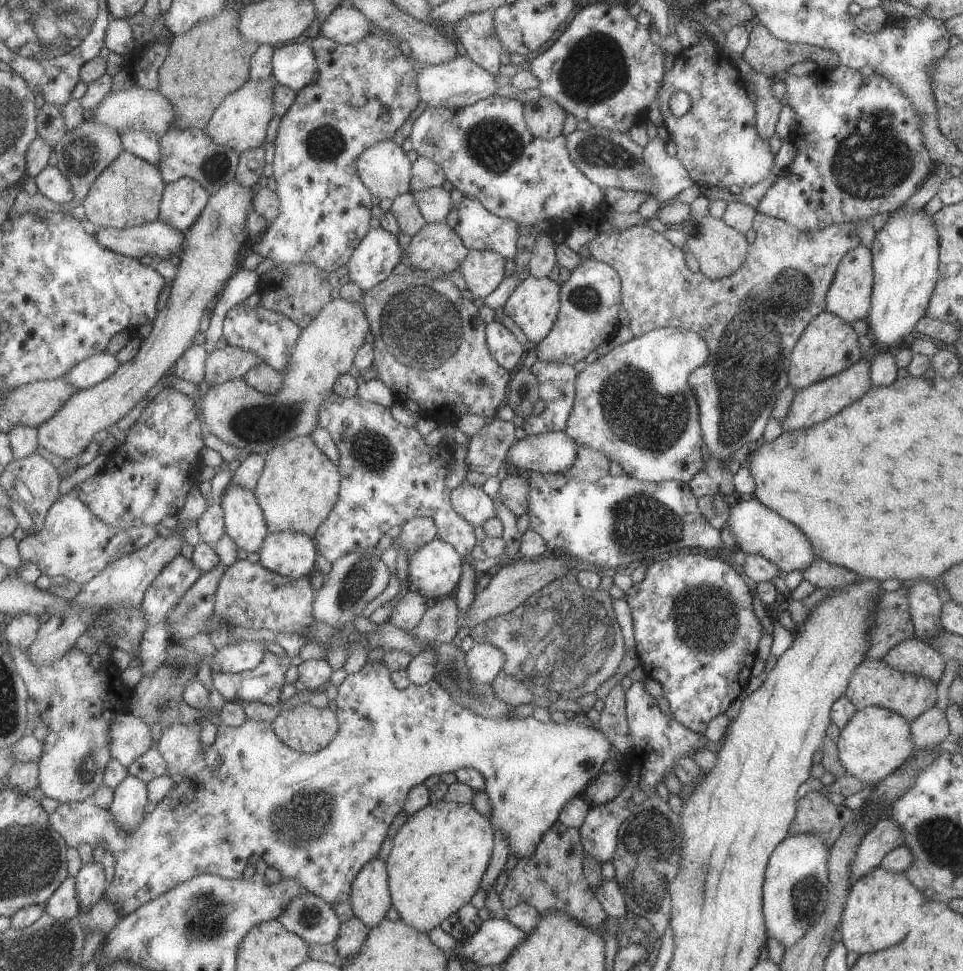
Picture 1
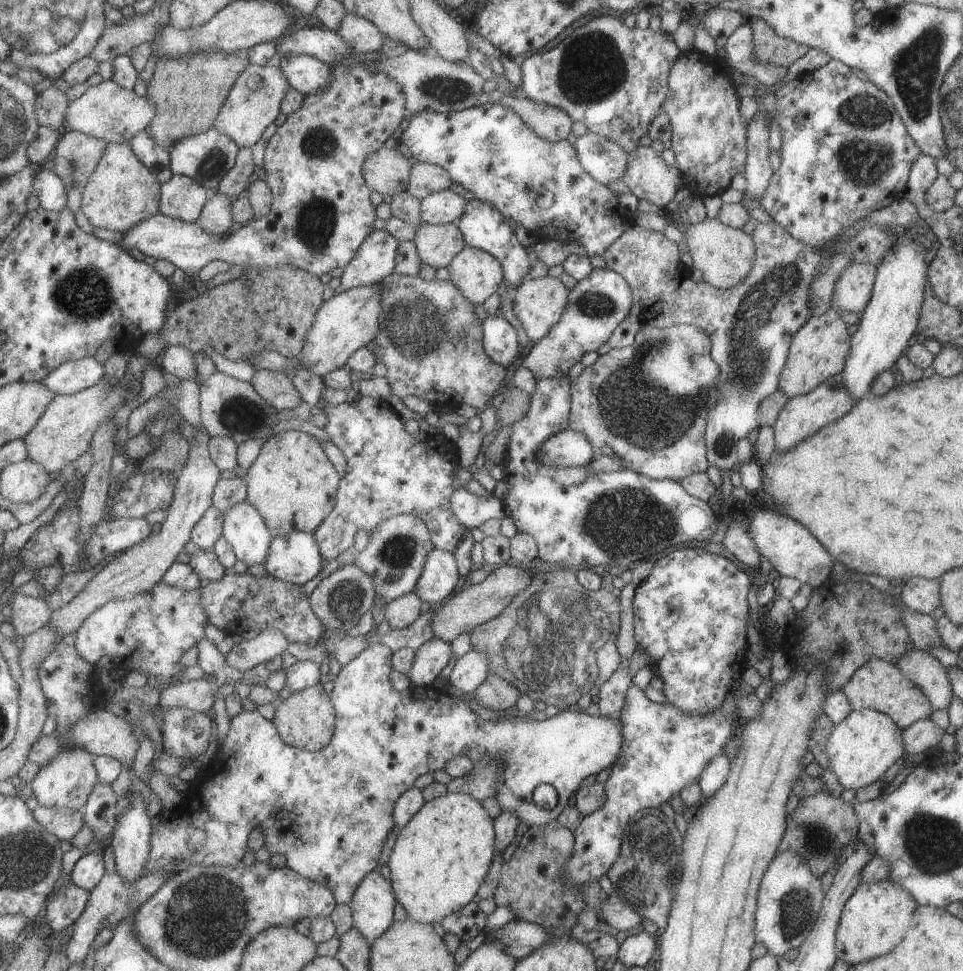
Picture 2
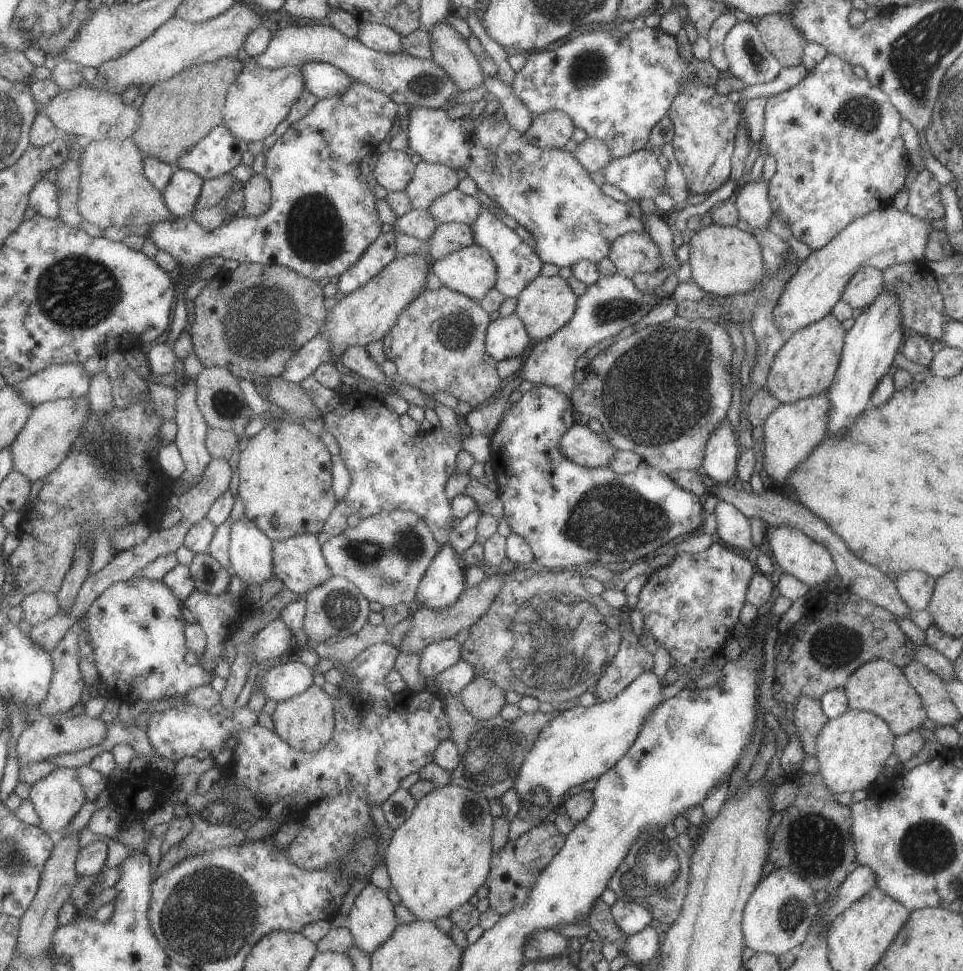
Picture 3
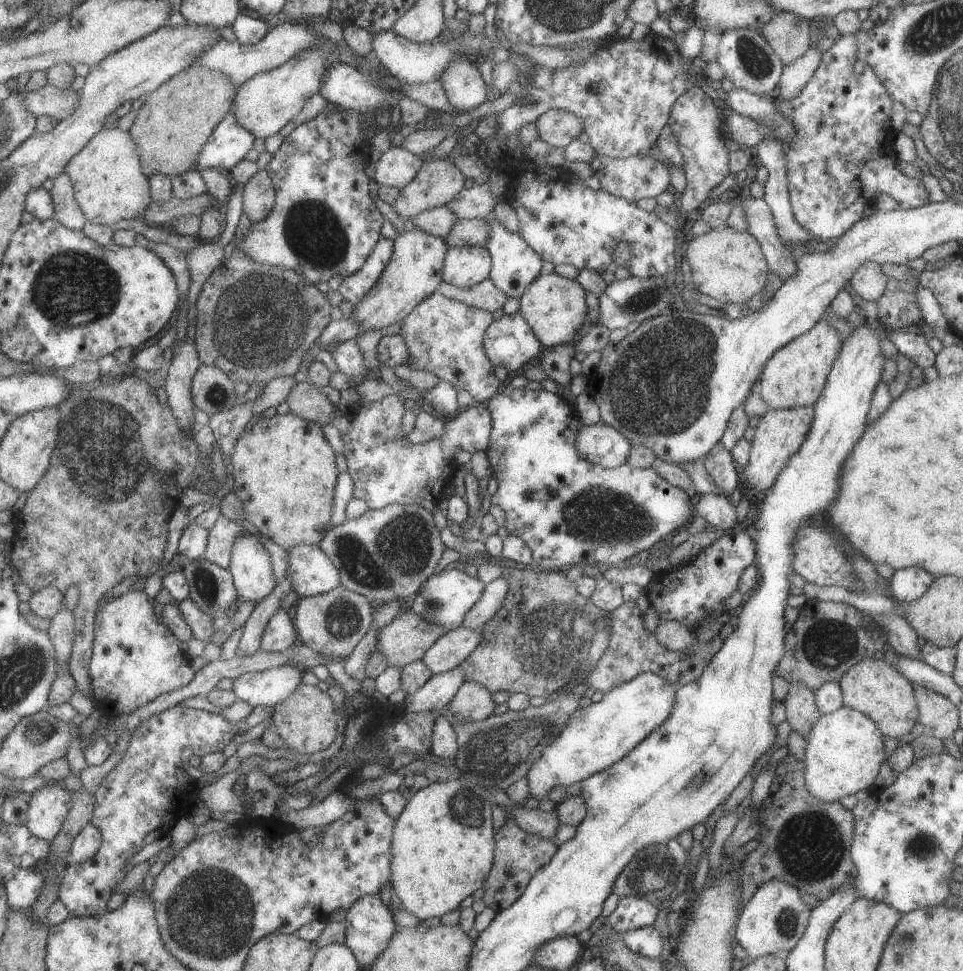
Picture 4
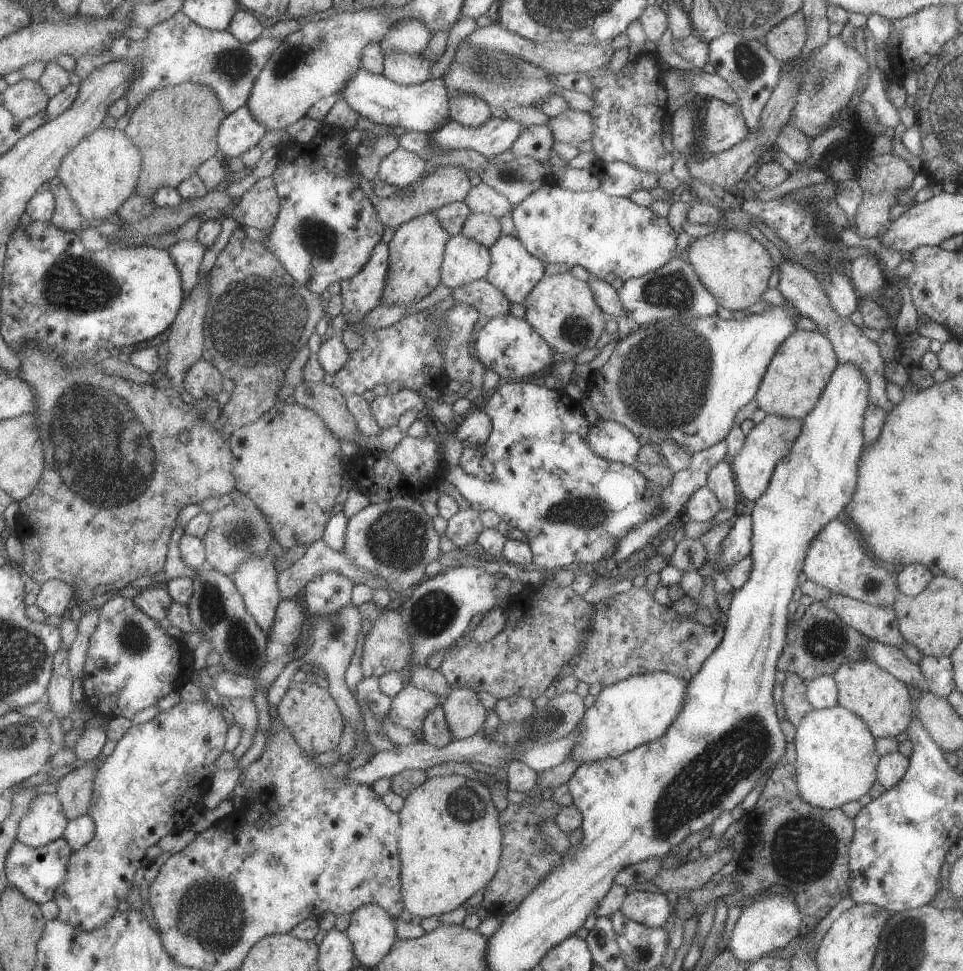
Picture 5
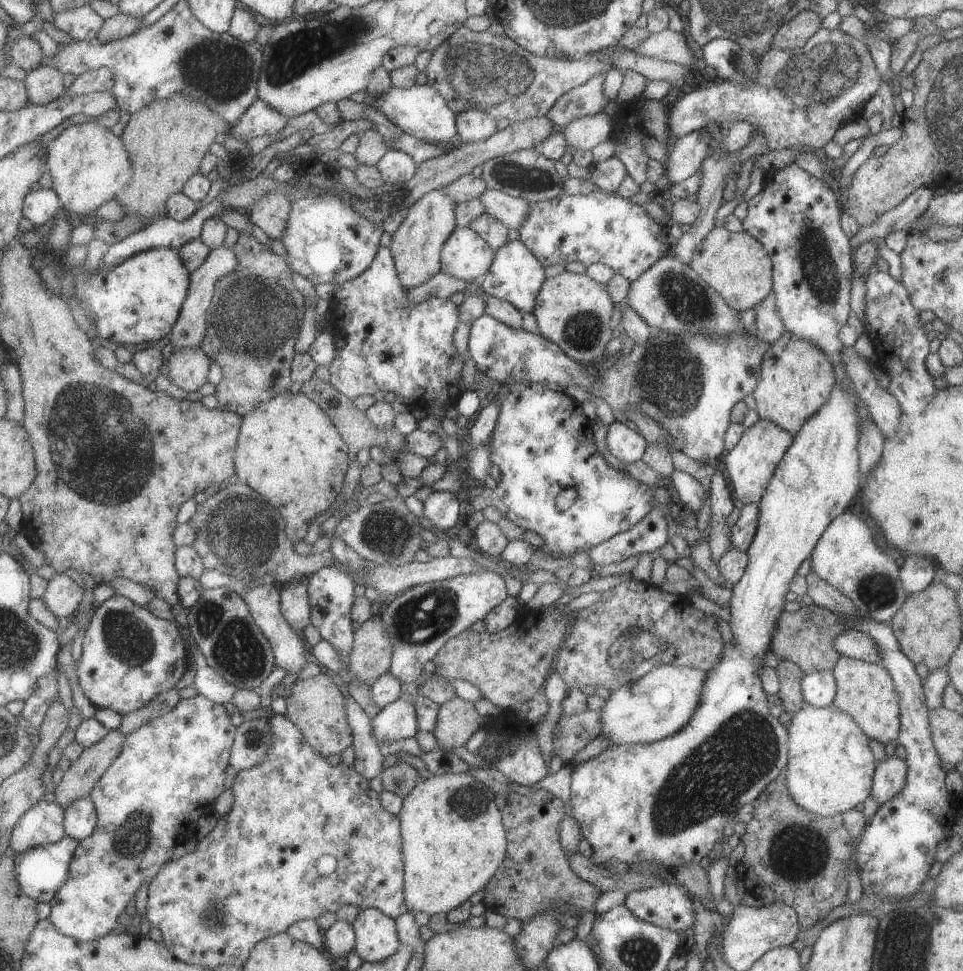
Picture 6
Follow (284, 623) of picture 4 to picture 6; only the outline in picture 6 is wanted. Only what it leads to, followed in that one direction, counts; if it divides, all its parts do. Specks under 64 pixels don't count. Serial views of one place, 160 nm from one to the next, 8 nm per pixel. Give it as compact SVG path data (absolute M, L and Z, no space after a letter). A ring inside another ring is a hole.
M299 581L279 589L280 610L284 620L295 631L310 624L310 607L306 586Z

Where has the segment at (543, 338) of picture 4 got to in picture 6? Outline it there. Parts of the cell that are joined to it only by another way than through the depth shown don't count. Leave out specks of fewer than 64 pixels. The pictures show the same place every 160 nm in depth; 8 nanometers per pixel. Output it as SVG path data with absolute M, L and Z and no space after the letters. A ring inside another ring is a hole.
M563 271L543 282L532 313L538 325L538 334L557 345L566 356L585 366L600 363L603 358L605 346L611 340L609 322L614 306L605 285L591 280L585 273Z

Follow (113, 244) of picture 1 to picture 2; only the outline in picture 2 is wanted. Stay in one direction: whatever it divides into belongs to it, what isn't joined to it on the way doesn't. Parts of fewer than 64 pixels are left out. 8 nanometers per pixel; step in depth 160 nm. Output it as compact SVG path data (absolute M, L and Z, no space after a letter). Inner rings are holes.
M379 50L374 53L364 53L364 55L351 55L350 57L339 59L336 63L331 63L329 65L331 76L327 86L324 86L321 90L314 90L304 95L302 105L295 110L294 113L286 115L286 119L275 129L274 134L269 138L265 145L264 163L262 167L264 172L263 180L267 183L272 194L272 203L269 214L259 217L258 219L253 218L248 223L237 226L231 234L218 237L215 235L208 235L197 223L186 223L181 219L174 219L173 217L159 213L147 220L139 222L133 229L124 233L123 238L117 244L128 251L136 248L146 256L153 256L157 260L163 259L165 261L171 261L177 268L183 270L188 278L195 278L195 274L197 274L197 272L210 260L223 260L230 265L243 264L247 267L265 266L273 268L277 265L291 265L306 270L318 277L325 273L335 274L339 272L351 258L355 256L363 239L368 234L371 234L371 231L374 229L372 224L373 220L376 218L375 208L369 201L369 193L371 190L369 190L362 177L361 169L363 161L369 153L375 152L383 145L383 142L385 142L387 138L396 134L399 129L402 128L405 121L404 115L407 114L404 106L404 102L406 101L405 95L403 94L399 83L392 81L392 78L387 76L383 71L376 71L366 65L366 63L373 61L374 59L379 59L382 54L383 53Z

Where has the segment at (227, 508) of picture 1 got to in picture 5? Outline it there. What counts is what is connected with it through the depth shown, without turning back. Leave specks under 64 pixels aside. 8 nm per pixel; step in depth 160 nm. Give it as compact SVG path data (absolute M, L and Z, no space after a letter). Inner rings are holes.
M251 556L233 573L233 585L241 594L246 612L265 635L271 632L275 608L281 601L277 570L272 560Z

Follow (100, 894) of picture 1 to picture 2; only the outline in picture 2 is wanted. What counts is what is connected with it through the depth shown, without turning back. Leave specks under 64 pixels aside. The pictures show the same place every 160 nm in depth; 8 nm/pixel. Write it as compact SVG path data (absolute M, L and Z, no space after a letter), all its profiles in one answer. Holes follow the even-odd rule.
M93 851L76 862L71 877L77 886L92 891L102 881L105 873L105 855L101 851Z

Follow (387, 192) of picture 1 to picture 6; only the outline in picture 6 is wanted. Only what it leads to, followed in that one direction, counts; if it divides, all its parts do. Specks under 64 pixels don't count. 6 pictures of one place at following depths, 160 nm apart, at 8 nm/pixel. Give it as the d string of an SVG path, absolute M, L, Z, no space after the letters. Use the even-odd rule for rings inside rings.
M399 150L385 152L375 164L383 183L401 183L413 177L416 163L411 156L407 156Z

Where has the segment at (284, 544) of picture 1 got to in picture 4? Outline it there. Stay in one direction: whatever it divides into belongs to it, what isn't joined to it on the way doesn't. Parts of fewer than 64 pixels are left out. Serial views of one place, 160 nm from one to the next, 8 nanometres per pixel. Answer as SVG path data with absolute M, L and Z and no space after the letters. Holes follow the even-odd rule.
M299 543L286 552L289 552L286 578L292 585L293 592L295 592L299 598L330 591L340 584L338 570L331 564L327 555L318 547L318 545Z

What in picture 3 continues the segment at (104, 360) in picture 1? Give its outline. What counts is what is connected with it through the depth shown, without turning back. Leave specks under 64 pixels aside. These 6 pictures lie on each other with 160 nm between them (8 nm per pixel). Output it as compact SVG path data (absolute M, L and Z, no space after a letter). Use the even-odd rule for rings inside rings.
M63 363L39 371L15 385L33 405L57 399L78 399L88 396L92 376L84 363Z

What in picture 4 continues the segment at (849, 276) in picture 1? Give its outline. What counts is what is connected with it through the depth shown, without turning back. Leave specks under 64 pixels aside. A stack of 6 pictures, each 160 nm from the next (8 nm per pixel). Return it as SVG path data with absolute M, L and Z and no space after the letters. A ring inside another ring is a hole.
M869 261L855 270L848 283L856 296L865 302L876 301L885 290L886 276L882 266Z

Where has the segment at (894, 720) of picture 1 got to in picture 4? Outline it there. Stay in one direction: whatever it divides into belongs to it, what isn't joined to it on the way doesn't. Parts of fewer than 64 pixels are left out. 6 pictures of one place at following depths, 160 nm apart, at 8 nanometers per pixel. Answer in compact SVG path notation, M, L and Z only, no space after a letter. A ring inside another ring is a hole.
M845 706L832 713L821 713L810 728L801 760L809 794L830 803L858 790L871 790L879 766L886 760L884 752L883 735L868 716Z

